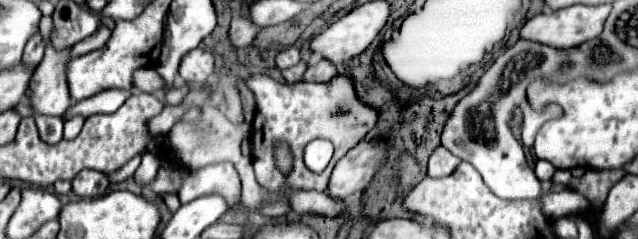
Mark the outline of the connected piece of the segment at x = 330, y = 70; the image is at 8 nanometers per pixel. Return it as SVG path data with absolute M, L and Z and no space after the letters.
M323 58L323 60L319 60L317 64L311 64L311 66L307 68L303 80L307 80L307 82L329 82L335 74L337 74L335 64Z

